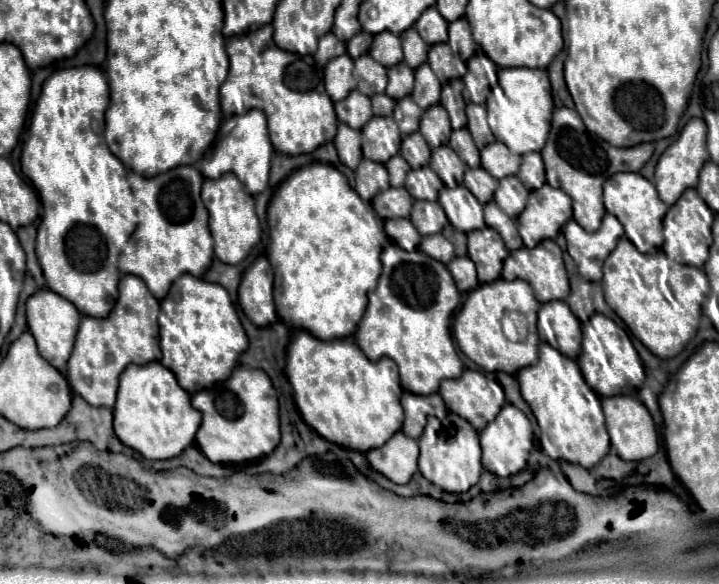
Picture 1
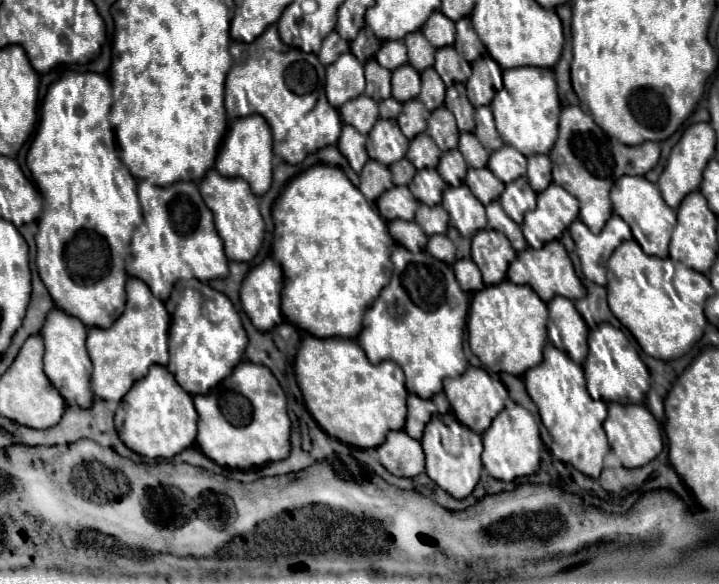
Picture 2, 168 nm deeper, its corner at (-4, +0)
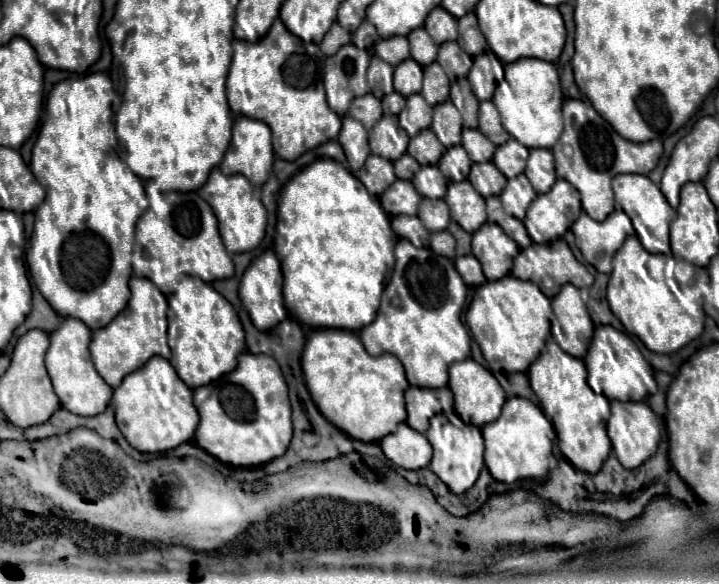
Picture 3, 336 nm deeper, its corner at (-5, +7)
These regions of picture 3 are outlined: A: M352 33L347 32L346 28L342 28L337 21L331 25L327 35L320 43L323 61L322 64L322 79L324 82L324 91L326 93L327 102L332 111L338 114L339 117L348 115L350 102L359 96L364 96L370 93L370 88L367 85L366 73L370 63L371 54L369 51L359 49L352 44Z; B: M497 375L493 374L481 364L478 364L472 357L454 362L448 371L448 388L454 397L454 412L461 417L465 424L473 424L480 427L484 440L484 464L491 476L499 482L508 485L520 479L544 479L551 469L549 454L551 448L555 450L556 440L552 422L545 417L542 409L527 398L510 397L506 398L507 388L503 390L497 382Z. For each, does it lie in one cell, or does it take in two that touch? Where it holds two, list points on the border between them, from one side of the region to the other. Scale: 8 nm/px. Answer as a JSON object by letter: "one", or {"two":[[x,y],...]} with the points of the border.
{"A":{"two":[[351,43],[344,44],[333,55],[323,58]]},"B":{"two":[[507,398],[502,405],[498,417],[480,427]]}}

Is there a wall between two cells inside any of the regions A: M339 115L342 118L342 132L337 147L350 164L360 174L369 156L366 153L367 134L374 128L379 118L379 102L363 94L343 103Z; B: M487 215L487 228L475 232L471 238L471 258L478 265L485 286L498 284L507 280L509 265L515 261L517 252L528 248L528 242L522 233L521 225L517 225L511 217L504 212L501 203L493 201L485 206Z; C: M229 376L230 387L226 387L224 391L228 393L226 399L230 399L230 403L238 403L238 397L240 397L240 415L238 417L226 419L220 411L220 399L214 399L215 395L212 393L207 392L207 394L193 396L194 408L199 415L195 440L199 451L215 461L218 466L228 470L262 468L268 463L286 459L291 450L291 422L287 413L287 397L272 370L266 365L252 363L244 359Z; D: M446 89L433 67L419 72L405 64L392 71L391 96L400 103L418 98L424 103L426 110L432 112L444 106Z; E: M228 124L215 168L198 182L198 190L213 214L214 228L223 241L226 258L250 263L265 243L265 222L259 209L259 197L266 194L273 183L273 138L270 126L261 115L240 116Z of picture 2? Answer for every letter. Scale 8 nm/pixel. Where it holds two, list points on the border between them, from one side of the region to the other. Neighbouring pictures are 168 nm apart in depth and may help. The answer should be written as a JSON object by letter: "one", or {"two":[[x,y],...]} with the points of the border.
{"A":{"two":[[343,124],[350,124],[366,135]]},"B":{"two":[[487,228],[492,227],[495,230],[499,230],[517,251]]},"C":"one","D":{"two":[[420,72],[420,85],[418,97]]},"E":{"two":[[214,169],[227,177],[243,178],[249,188],[259,196]]}}

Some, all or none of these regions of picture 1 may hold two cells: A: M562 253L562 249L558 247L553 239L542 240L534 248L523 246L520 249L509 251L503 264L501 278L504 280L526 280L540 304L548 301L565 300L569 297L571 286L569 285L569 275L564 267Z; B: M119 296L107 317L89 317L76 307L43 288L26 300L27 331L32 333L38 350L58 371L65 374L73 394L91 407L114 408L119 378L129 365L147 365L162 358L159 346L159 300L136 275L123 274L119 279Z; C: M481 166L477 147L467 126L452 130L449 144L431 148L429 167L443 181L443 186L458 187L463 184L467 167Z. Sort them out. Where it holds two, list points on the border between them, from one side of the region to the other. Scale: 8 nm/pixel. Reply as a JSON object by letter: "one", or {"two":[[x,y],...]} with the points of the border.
{"A":"one","B":{"two":[[81,314],[74,342],[67,358],[65,373]]},"C":{"two":[[449,144],[457,155],[467,166]]}}

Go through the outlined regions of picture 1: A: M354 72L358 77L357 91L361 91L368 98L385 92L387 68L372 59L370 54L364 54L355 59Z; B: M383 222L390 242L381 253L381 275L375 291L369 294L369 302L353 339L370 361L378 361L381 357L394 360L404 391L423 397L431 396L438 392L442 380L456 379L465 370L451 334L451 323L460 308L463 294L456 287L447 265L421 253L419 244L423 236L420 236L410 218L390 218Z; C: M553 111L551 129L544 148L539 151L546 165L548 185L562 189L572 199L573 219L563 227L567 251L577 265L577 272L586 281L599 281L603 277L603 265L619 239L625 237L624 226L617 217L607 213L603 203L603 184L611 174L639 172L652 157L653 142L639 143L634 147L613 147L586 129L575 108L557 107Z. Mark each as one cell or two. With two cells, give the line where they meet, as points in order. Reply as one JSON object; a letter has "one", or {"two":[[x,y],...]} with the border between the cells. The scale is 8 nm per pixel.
{"A":"one","B":{"two":[[390,241],[394,241],[405,250],[418,250]]},"C":{"two":[[607,213],[602,217],[599,226],[592,231],[586,230],[573,219]]}}

